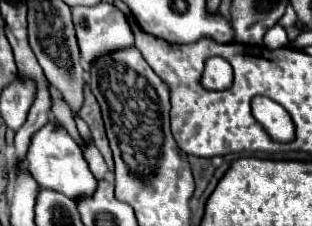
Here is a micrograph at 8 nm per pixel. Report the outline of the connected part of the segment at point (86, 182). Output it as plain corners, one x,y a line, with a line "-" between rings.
46,123
32,137
28,171
42,189
58,191
74,201
80,199
82,195
92,197
96,193
96,187
98,187
98,181
92,177
92,171
88,169
88,163
82,155
82,149
76,145
76,141
68,133
62,133
62,129
54,129
54,125
50,125
50,123

